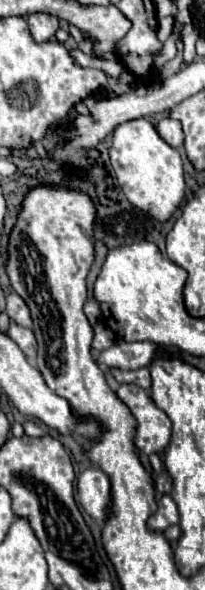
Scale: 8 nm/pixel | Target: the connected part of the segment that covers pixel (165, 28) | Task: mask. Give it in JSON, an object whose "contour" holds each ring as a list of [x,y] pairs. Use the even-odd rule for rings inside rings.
{"contour":[[[172,16],[158,18],[158,29],[156,33],[159,41],[163,44],[163,49],[164,49],[164,43],[166,42],[166,39],[168,39],[168,37],[170,37],[172,33],[172,27],[173,27]]]}

